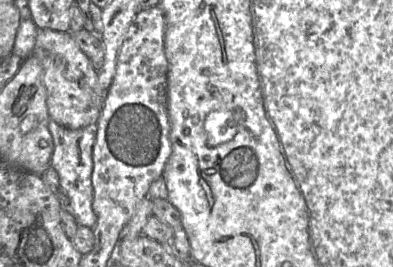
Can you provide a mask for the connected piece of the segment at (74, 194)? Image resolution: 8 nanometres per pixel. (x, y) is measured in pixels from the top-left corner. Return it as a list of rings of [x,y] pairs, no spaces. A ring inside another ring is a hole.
[[[50,119],[48,129],[53,139],[50,165],[58,173],[61,187],[67,195],[67,211],[74,216],[79,226],[93,229],[96,224],[92,189],[93,146],[96,138],[96,125],[70,130]]]

